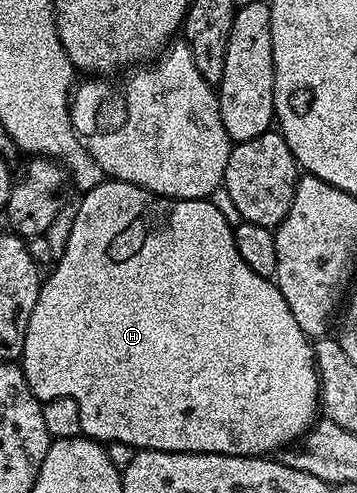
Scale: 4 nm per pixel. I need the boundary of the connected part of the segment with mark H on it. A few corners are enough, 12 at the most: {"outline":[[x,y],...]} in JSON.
{"outline":[[87,190],[30,311],[37,401],[268,457],[313,342],[211,199]]}

